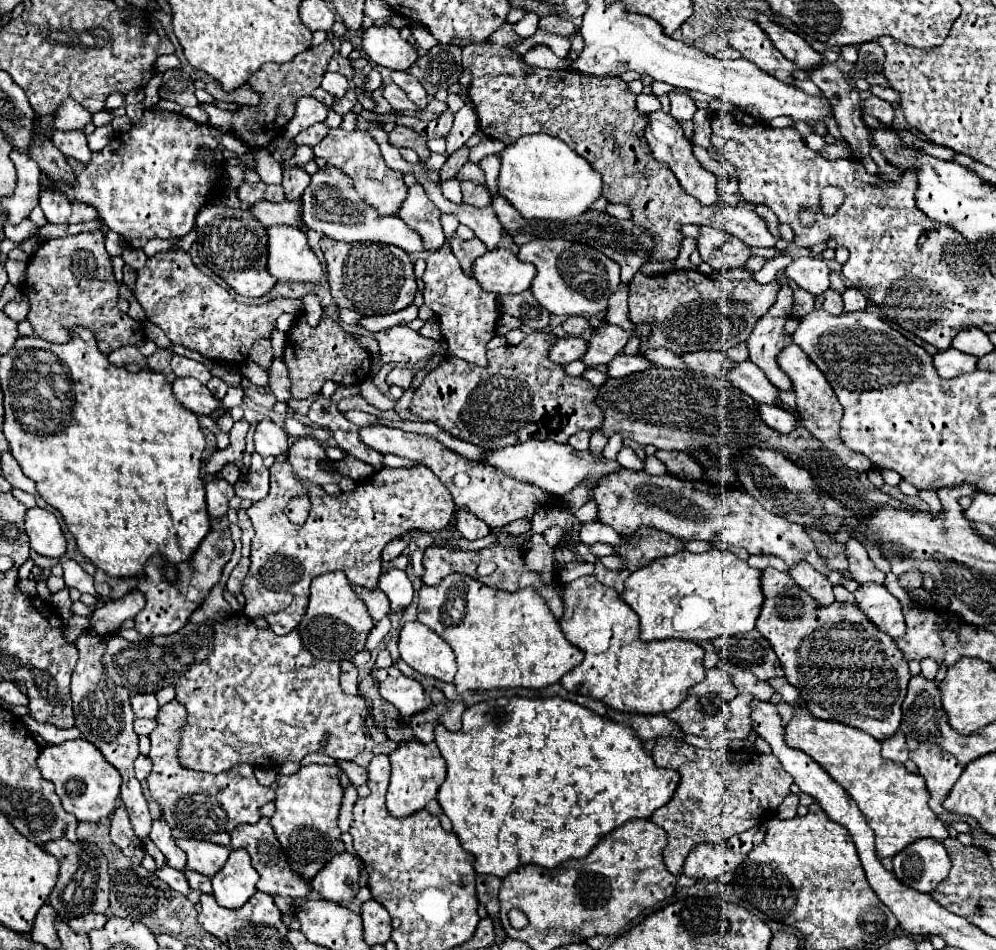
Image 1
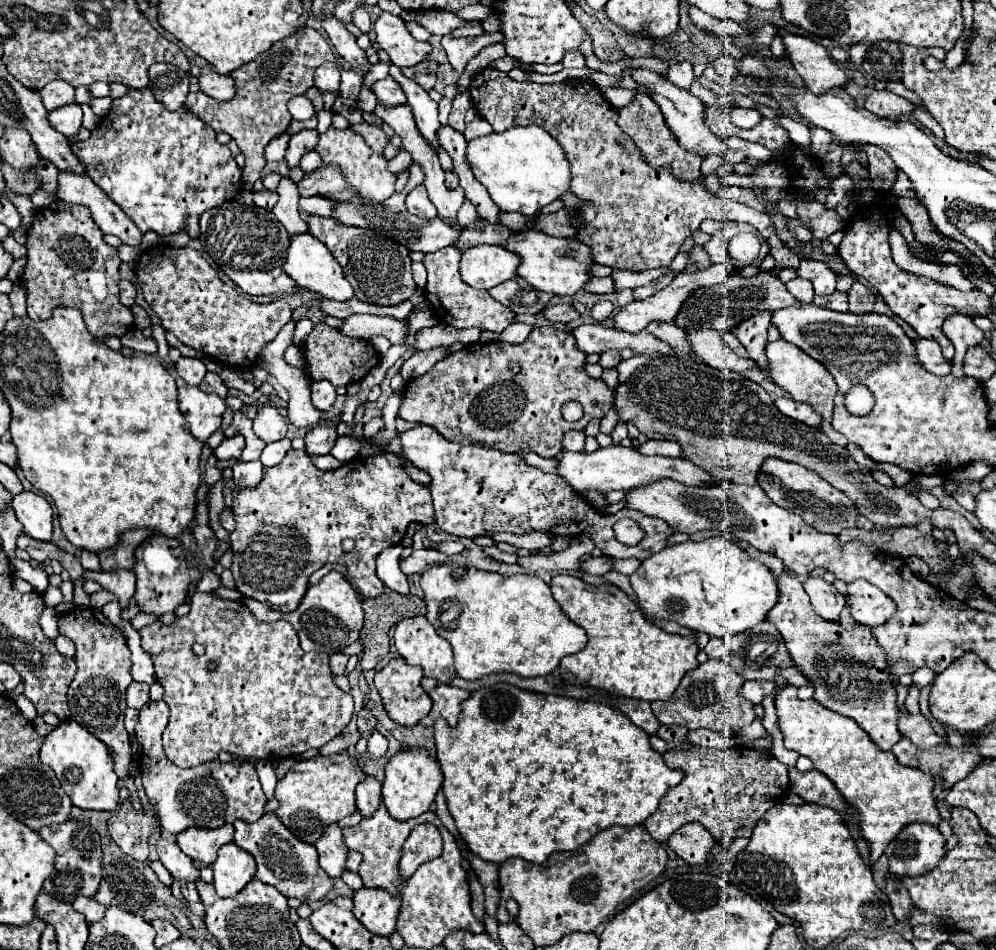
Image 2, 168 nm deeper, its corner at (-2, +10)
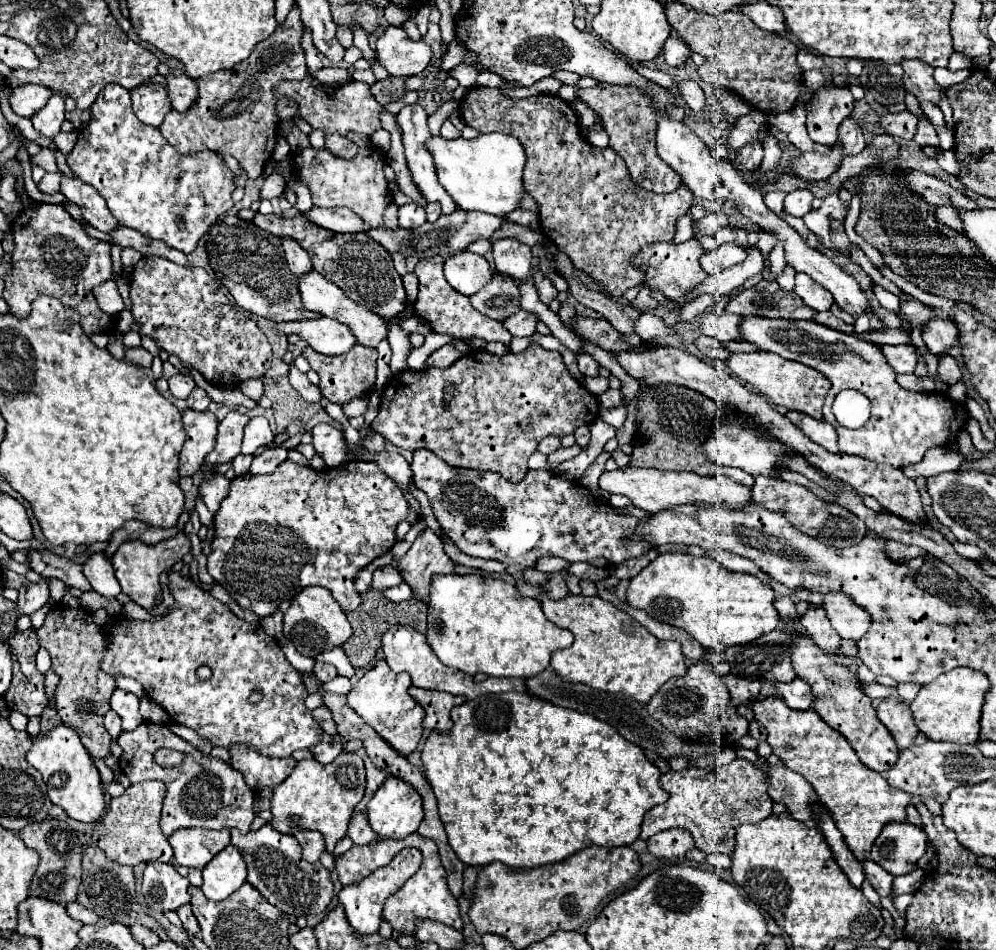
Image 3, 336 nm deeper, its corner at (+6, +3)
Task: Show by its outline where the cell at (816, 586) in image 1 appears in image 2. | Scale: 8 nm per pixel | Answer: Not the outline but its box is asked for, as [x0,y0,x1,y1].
[804,577,844,621]

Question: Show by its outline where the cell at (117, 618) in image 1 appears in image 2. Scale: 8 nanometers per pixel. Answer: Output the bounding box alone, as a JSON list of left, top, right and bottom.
[94,569,136,605]

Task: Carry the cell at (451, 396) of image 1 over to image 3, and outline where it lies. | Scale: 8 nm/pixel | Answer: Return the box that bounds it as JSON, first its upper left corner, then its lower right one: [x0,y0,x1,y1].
[372,344,600,482]

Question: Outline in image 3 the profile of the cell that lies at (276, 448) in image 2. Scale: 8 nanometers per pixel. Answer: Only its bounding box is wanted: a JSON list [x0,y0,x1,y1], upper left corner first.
[250,448,288,474]

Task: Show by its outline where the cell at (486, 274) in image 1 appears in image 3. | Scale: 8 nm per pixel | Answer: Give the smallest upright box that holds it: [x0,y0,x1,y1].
[444,250,492,296]

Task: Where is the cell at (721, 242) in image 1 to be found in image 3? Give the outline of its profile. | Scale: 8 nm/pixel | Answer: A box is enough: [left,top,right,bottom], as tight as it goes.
[700,244,748,276]

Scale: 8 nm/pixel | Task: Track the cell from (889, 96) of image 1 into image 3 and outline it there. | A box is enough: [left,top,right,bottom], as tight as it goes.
[936,150,960,176]

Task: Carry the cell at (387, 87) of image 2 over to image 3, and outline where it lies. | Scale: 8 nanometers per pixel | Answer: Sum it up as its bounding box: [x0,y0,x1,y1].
[274,74,382,136]

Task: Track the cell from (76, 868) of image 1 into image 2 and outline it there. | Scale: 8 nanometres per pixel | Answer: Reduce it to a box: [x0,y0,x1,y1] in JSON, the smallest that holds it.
[38,821,102,903]

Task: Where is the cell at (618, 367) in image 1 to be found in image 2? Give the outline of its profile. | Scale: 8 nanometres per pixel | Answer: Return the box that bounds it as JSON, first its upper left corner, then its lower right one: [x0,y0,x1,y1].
[600,349,622,367]

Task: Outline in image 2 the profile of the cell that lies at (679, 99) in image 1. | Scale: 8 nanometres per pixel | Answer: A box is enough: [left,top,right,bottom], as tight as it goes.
[668,61,694,89]

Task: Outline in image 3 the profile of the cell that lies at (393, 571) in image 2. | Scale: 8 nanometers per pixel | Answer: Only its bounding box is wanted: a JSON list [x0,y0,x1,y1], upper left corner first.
[384,584,412,602]

